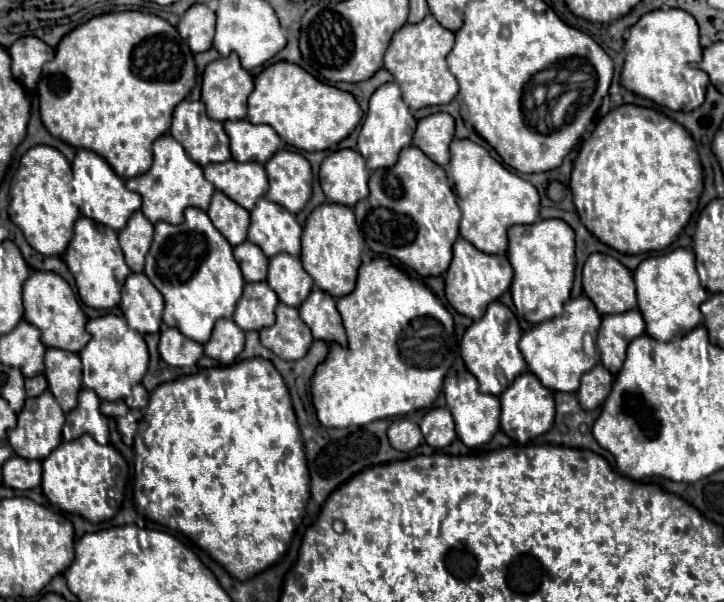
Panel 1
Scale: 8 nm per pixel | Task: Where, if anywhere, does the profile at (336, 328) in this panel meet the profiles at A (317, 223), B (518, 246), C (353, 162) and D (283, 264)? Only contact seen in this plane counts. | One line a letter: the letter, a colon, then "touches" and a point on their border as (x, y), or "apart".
A: touches (326, 293)
B: apart
C: apart
D: touches (306, 297)

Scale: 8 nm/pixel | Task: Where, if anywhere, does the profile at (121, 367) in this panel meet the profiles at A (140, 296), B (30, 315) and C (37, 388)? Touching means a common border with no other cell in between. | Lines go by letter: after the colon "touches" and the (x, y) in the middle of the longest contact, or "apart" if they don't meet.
A: touches (131, 327)
B: touches (89, 333)
C: apart

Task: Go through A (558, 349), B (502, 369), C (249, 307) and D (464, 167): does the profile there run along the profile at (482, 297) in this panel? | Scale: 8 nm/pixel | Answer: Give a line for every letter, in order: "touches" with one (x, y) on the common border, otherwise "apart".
A: apart
B: touches (485, 310)
C: apart
D: touches (479, 249)

